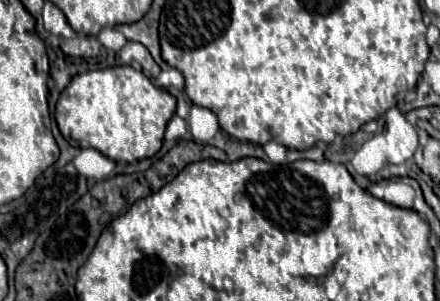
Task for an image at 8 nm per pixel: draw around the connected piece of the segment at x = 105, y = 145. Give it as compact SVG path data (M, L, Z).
M121 65L75 75L59 95L55 119L61 135L77 147L93 147L113 161L153 157L161 149L167 121L175 113L175 97L155 87L141 71Z

